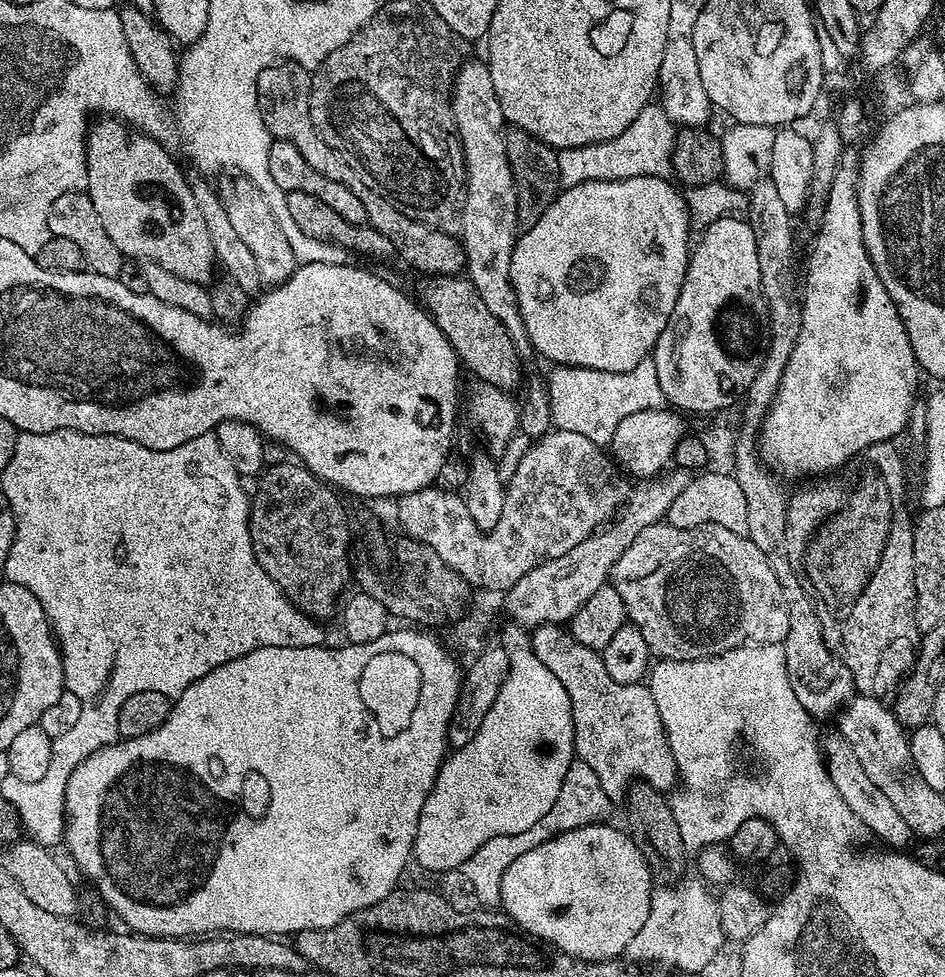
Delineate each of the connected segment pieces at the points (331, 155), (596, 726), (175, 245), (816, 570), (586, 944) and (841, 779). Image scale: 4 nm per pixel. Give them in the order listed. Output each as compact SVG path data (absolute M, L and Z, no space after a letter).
M293 60L269 64L260 72L256 80L258 110L273 140L290 142L290 146L296 147L298 154L302 154L302 158L306 158L306 163L312 169L318 170L318 174L323 174L334 182L342 182L342 186L354 190L354 194L362 198L362 206L366 206L368 223L374 230L378 230L378 234L383 234L385 238L390 238L390 242L394 242L394 250L401 261L404 259L410 267L417 268L420 274L430 276L454 276L463 273L466 268L464 245L453 233L428 228L402 214L402 210L398 210L387 196L366 186L366 182L362 182L362 178L354 174L354 166L350 166L350 162L346 162L346 158L342 158L342 154L338 154L338 150L334 150L324 141L322 134L318 134L310 118L312 77L313 73L309 69Z
M541 624L531 629L530 643L538 662L562 682L570 696L576 756L598 774L606 798L623 801L629 784L638 780L661 790L671 789L677 783L674 754L668 745L658 706L654 706L652 691L647 686L614 682L614 678L606 674L603 655L597 649L582 646L567 627Z
M115 118L97 119L89 127L86 141L88 197L90 202L94 202L94 210L102 227L106 229L106 234L110 234L114 246L118 246L125 258L136 262L149 260L178 274L178 278L207 285L212 271L217 271L218 268L214 245L210 242L210 232L206 230L206 222L202 218L202 210L198 210L198 202L194 202L189 177L184 177L184 172L176 165L175 158L156 140L159 139L155 135L133 130Z
M895 443L875 444L866 450L855 453L852 459L835 474L813 479L799 485L796 493L788 496L788 517L786 518L786 554L798 582L806 590L812 600L814 610L818 614L818 622L822 626L824 641L830 646L832 653L850 670L852 682L857 693L877 698L887 697L899 689L903 679L916 663L916 653L922 639L922 633L915 622L915 576L914 576L914 542L909 537L908 521L903 512L906 505L906 485L904 482L904 458L901 449Z
M608 822L587 824L581 828L563 832L555 836L553 840L547 840L538 846L534 846L534 850L526 850L526 854L522 854L517 860L510 862L506 874L502 874L500 904L506 915L520 927L520 931L527 932L528 935L536 937L537 940L579 960L615 960L627 953L630 938L634 938L634 934L638 934L638 930L642 930L643 924L646 923L646 914L650 914L650 902L654 895L654 881L650 874L650 866L646 862L642 850L638 850L638 846L634 846L631 836L623 827L611 828L610 825L611 823Z
M833 732L825 740L821 741L821 751L825 759L831 781L837 787L842 800L846 802L851 812L860 820L861 827L868 829L880 840L886 842L887 847L894 850L906 848L906 844L913 838L914 833L902 818L902 814L891 805L890 798L878 786L871 781L866 770L862 767L862 762L855 757L854 750L845 742L844 737L839 733Z

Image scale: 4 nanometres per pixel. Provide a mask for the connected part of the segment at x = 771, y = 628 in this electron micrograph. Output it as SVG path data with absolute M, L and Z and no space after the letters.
M667 522L646 526L626 546L626 554L614 562L610 583L626 606L628 620L642 630L649 653L660 660L701 660L735 648L783 645L788 633L788 604L778 574L752 540L726 530L726 526L679 528Z

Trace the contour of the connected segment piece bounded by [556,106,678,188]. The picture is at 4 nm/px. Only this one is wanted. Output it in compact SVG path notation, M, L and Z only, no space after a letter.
M649 106L618 134L606 142L590 146L561 148L556 153L560 182L564 188L573 188L582 182L595 180L625 180L635 176L672 176L672 147L676 141L677 125L673 124L663 108Z

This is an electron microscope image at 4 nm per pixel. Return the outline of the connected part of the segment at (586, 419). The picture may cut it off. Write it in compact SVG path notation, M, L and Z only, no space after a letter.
M650 358L625 372L575 368L569 364L551 370L546 387L553 425L562 430L574 430L574 434L582 434L601 446L611 445L614 430L618 430L622 418L638 414L638 410L654 410L666 404L662 386L658 386L658 370Z

